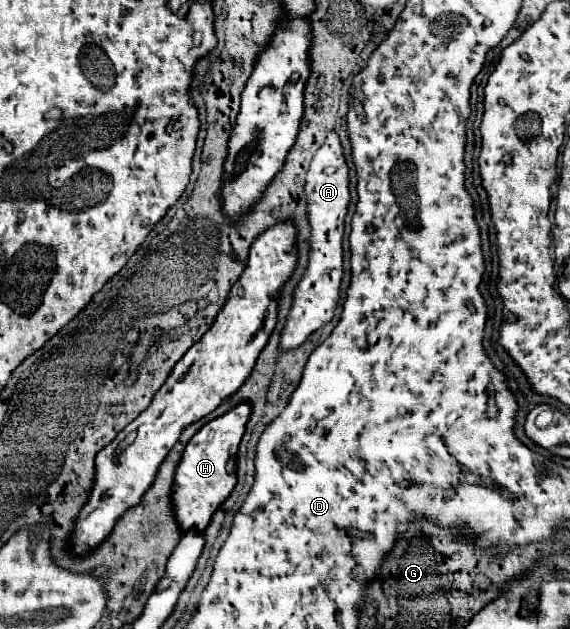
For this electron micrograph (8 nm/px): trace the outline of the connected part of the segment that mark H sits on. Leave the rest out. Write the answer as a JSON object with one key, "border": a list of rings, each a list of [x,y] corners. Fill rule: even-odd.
{"border":[[[241,401],[241,405],[235,405],[221,417],[203,425],[201,431],[187,443],[187,449],[177,467],[175,485],[173,485],[175,513],[179,517],[179,523],[183,525],[183,531],[189,531],[193,527],[197,527],[199,531],[205,531],[213,513],[233,491],[237,483],[235,457],[237,457],[239,443],[245,435],[249,417],[251,417],[251,405],[247,401]]]}

